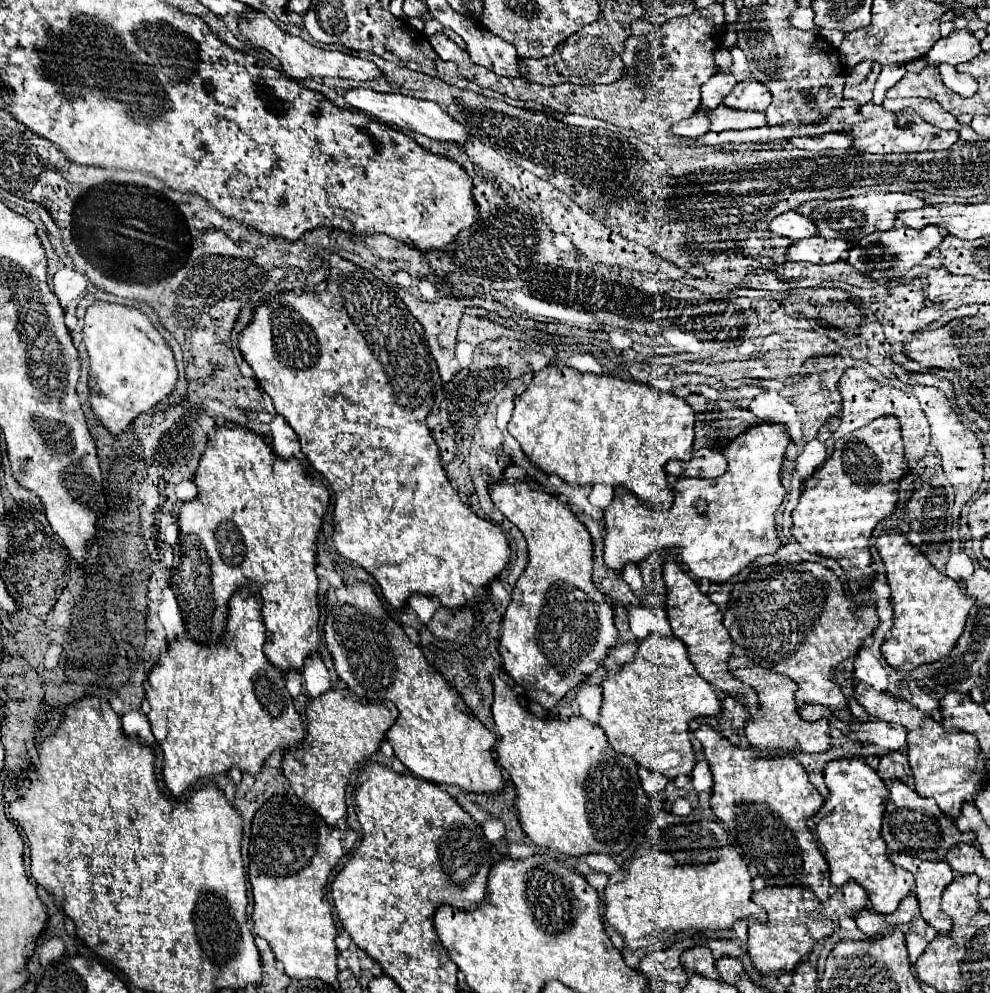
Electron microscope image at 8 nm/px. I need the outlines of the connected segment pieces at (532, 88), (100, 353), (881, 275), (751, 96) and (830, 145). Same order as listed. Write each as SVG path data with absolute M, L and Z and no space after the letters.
M712 3L706 9L696 9L690 15L668 19L648 35L630 35L624 41L622 59L628 69L626 77L610 85L554 85L544 87L528 83L522 77L500 77L470 61L468 53L450 41L444 33L432 35L430 45L444 61L454 61L458 71L478 87L488 87L510 99L536 101L558 113L576 113L598 117L616 127L634 129L642 133L666 133L676 121L690 117L700 107L700 87L720 69L714 63L714 51L722 45L722 27L716 19L724 19L722 3Z
M96 301L86 309L82 339L90 355L90 405L108 431L124 431L136 415L150 411L174 391L178 369L172 349L140 309Z
M926 225L922 229L910 229L910 227L894 227L888 231L878 233L878 243L872 243L868 247L852 247L848 251L848 263L858 269L860 273L872 277L872 279L898 279L908 269L918 265L932 249L938 247L944 233L938 227Z
M744 79L734 85L730 95L724 99L724 105L736 111L766 111L772 95L766 87L754 79Z
M826 133L813 137L792 137L794 147L810 151L848 149L853 145L853 138L847 133Z

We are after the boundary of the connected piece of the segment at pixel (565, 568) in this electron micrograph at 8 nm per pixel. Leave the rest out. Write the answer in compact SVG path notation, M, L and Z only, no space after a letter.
M498 481L490 489L490 495L504 517L524 533L530 557L524 575L514 585L512 601L506 607L498 651L506 673L526 691L528 699L550 711L568 691L574 691L590 673L600 669L608 651L616 645L618 631L614 627L612 605L604 601L604 595L592 583L592 539L568 505L546 491L534 491L526 481L516 481L514 485Z

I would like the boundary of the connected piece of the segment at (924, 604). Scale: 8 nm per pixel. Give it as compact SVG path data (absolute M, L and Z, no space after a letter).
M884 533L876 541L876 549L882 555L888 585L892 589L894 605L894 625L890 639L882 643L882 655L892 669L910 671L926 663L946 659L958 637L964 631L966 617L974 605L974 599L960 593L960 587L950 577L938 573L930 561L910 545L898 533Z

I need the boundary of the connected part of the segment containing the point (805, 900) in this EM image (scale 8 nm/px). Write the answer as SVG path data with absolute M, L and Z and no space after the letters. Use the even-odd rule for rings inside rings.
M848 883L828 899L828 903L816 903L812 891L800 891L792 887L766 887L762 891L754 891L754 903L766 909L768 923L750 923L748 925L748 955L752 959L754 969L760 975L776 973L792 973L800 963L804 963L814 947L826 941L834 931L840 929L840 917L856 917L866 909L868 895L858 883Z

